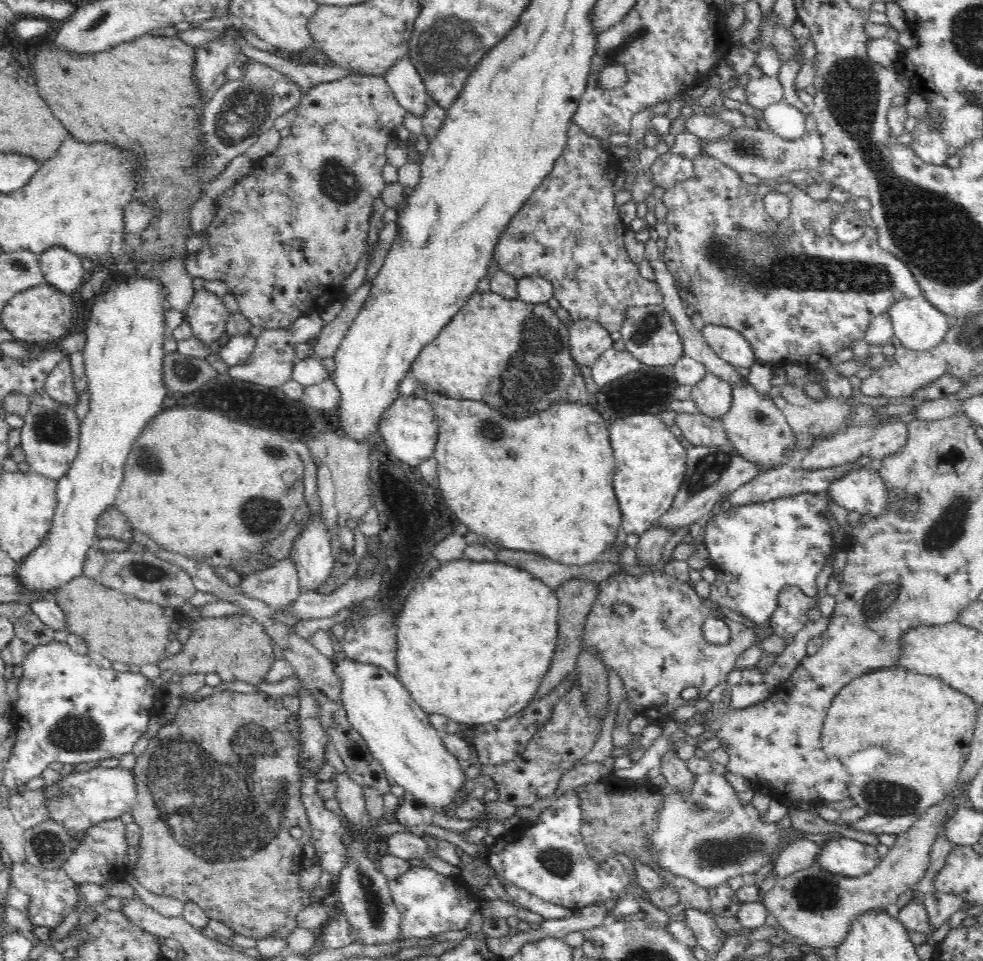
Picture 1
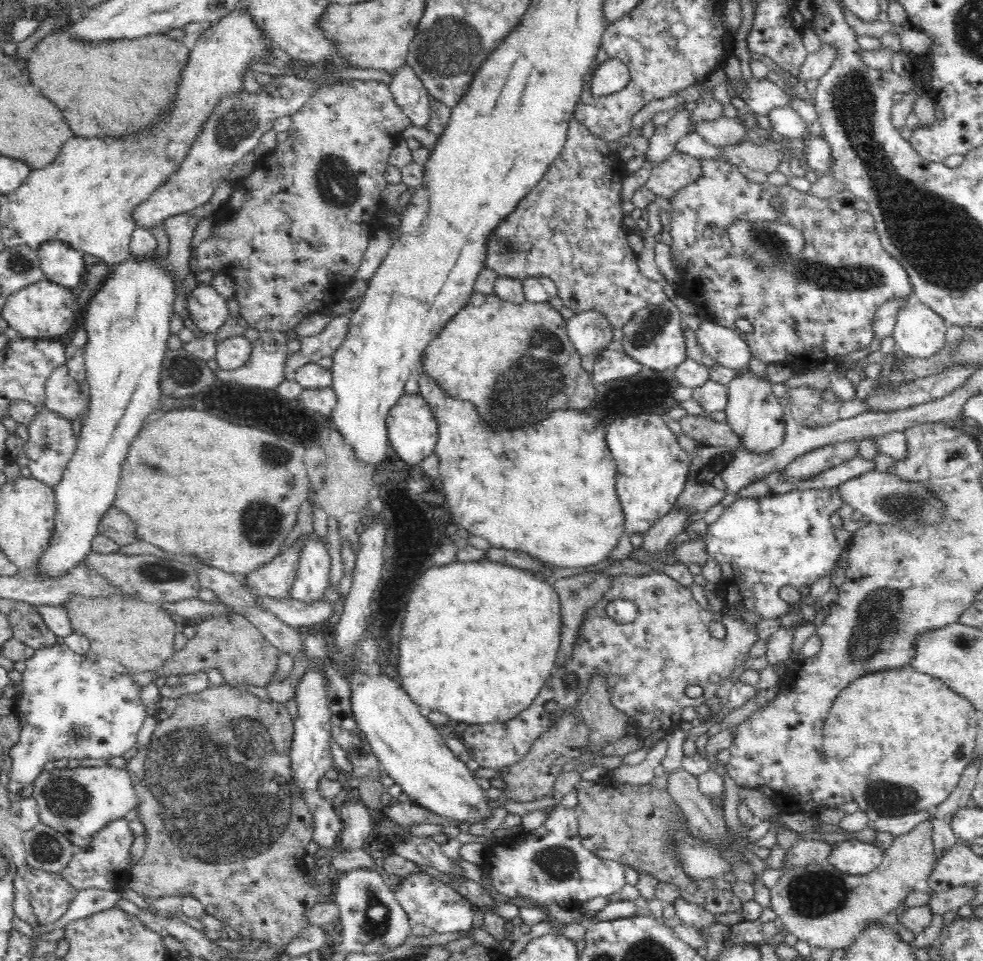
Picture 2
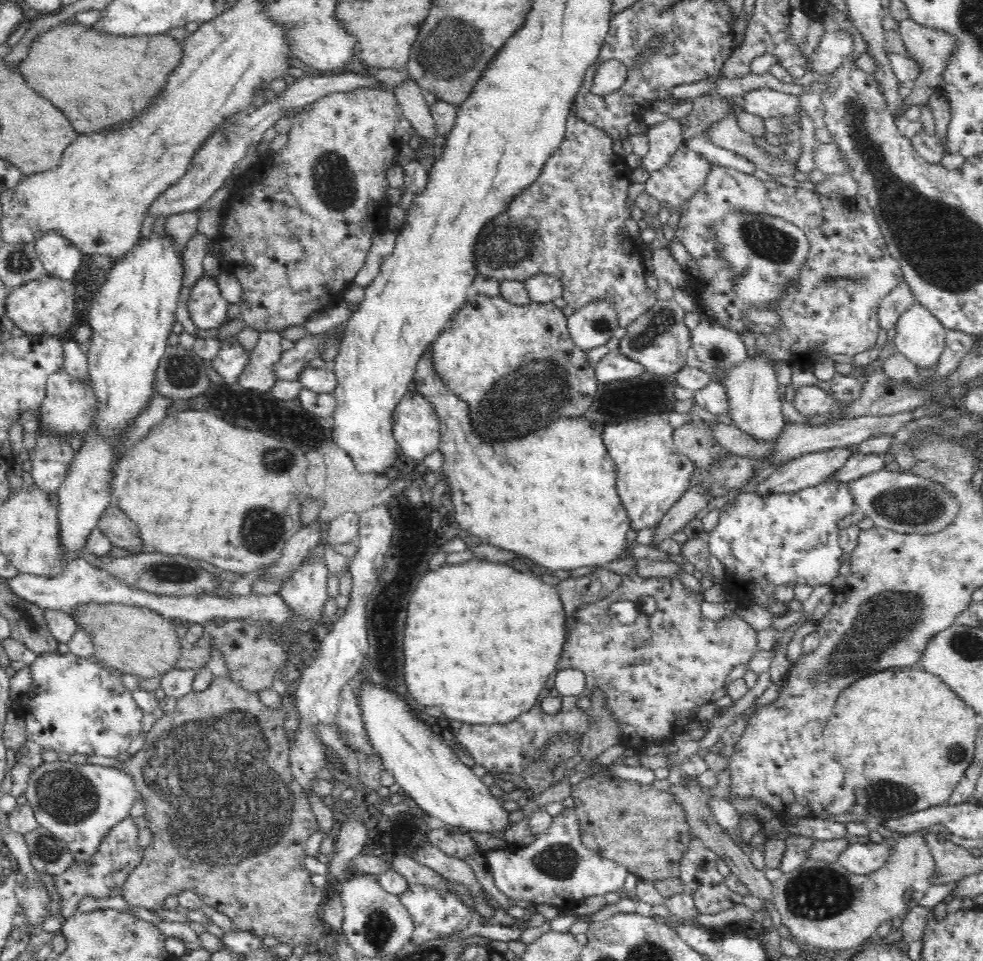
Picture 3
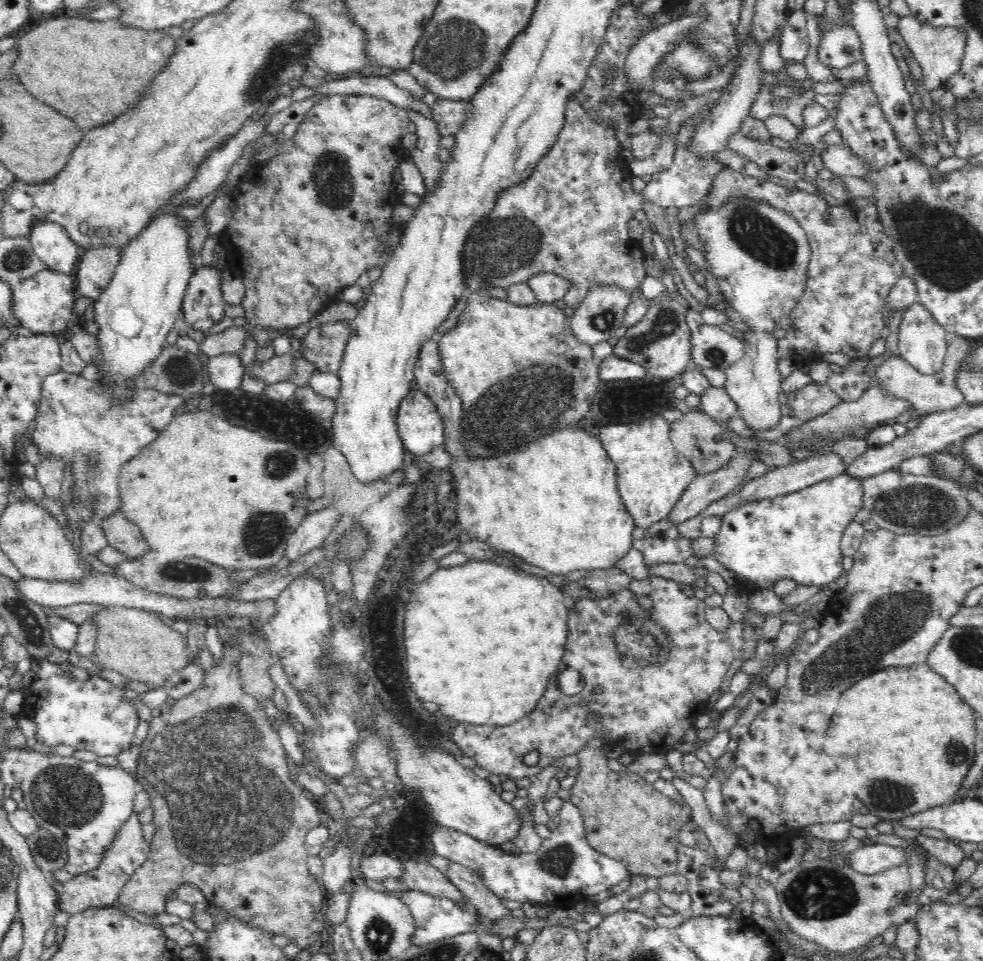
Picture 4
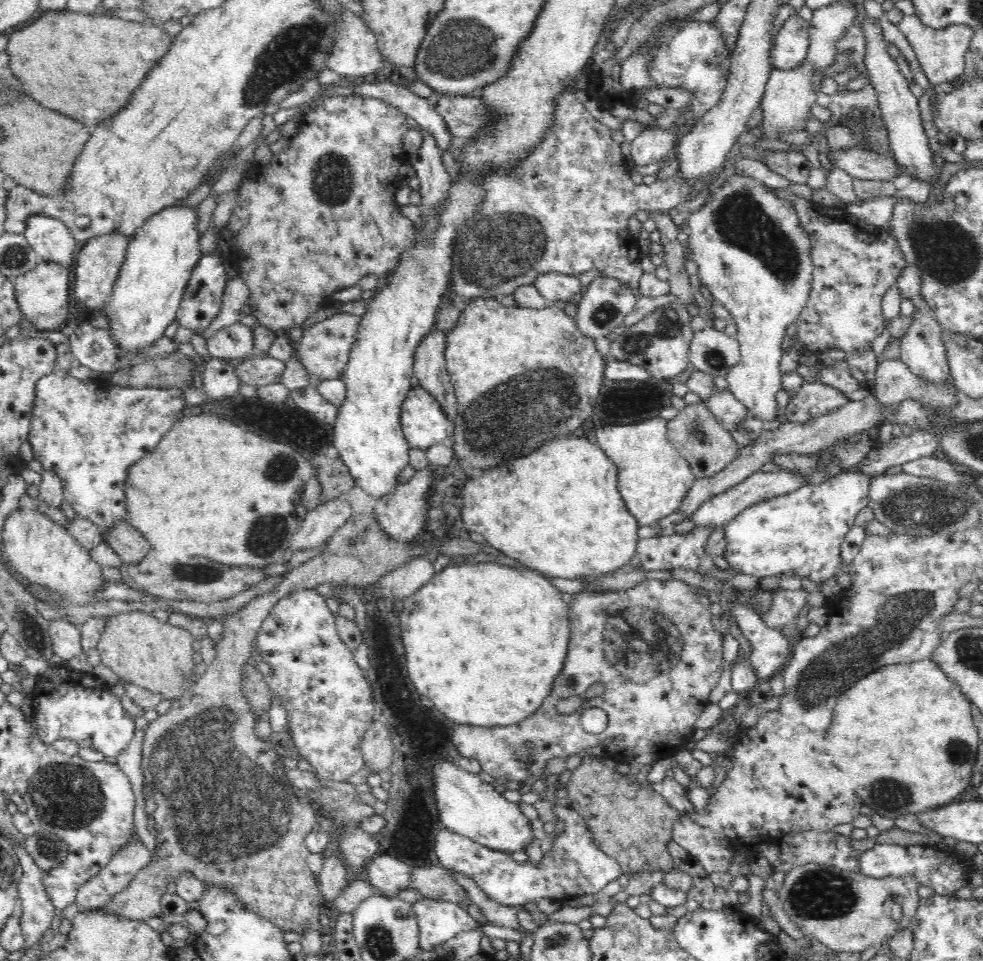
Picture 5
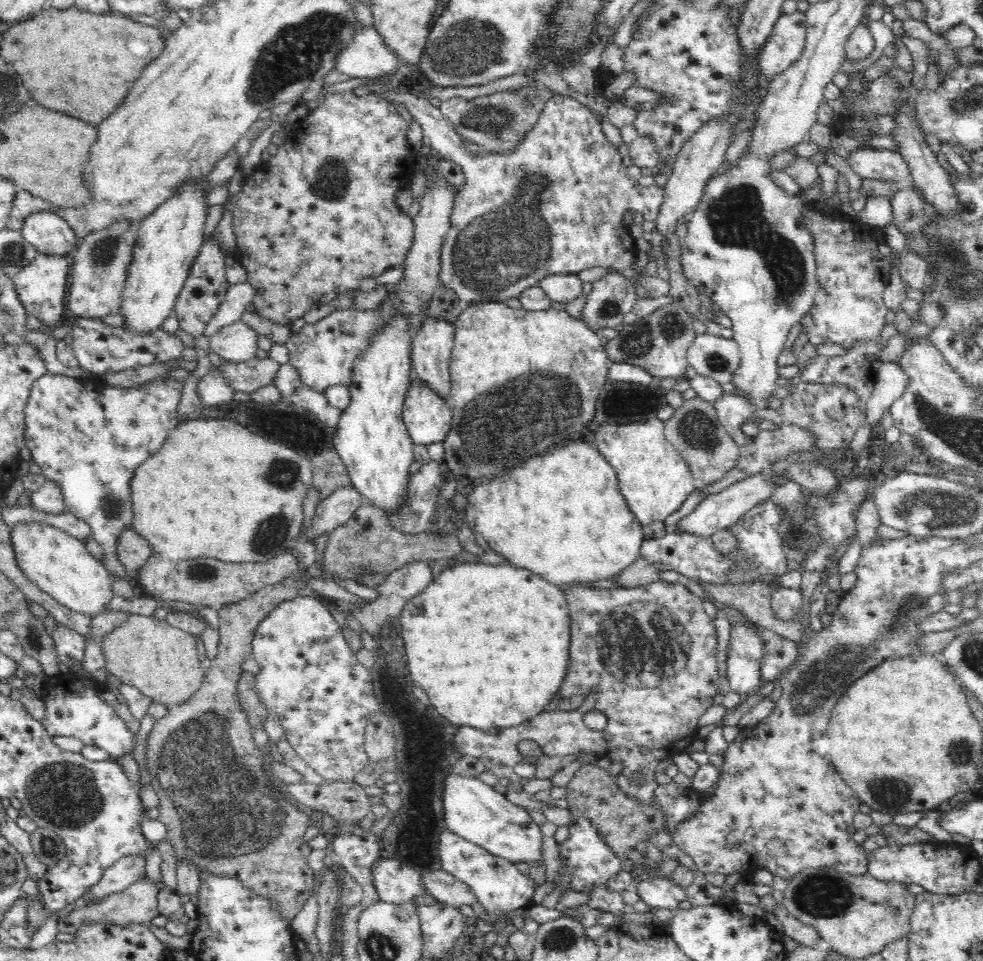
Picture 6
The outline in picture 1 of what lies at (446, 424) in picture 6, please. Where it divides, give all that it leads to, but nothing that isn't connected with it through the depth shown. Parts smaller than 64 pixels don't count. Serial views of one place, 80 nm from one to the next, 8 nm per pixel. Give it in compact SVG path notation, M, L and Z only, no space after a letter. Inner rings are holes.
M422 395L398 396L386 410L383 410L378 427L381 446L387 450L389 456L414 467L433 456L438 441L439 426L433 408Z

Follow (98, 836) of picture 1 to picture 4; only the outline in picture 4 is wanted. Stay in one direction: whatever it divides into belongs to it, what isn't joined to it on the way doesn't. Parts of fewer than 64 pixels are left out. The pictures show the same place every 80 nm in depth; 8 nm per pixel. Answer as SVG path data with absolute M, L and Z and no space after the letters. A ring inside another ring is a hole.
M133 813L124 822L124 826L120 826L120 829L116 832L112 844L106 848L102 862L96 870L75 874L65 881L50 880L51 885L57 892L57 908L62 910L64 914L73 916L90 907L112 906L119 898L122 887L130 880L136 868L146 862L148 854L150 854L150 845L144 840L142 825L139 822L138 814Z

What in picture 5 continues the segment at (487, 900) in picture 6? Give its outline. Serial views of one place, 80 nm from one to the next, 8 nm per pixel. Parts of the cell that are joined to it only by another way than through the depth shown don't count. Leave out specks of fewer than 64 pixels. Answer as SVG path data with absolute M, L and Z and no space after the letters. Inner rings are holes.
M569 805L556 806L554 815L564 822L564 832L552 839L550 852L546 852L538 864L520 864L502 851L487 848L446 828L434 838L437 858L445 869L470 875L490 897L508 906L522 907L527 902L544 898L562 904L586 894L600 897L606 884L622 876L622 868L614 858L608 857L592 843L585 819L576 810Z

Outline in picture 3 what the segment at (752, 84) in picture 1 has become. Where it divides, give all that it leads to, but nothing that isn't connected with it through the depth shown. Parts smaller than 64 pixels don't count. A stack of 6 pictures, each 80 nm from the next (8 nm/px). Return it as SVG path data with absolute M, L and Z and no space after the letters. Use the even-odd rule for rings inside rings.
M758 88L748 91L744 100L745 112L758 115L764 119L772 116L792 115L799 122L800 102L797 96L772 90L772 88Z

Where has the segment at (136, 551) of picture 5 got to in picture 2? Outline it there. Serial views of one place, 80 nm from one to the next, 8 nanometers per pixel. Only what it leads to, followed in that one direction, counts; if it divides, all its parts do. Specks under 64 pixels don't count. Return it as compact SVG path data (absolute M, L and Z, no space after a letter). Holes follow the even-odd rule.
M110 507L99 524L99 534L107 536L114 542L129 545L139 538L132 519L118 507Z

